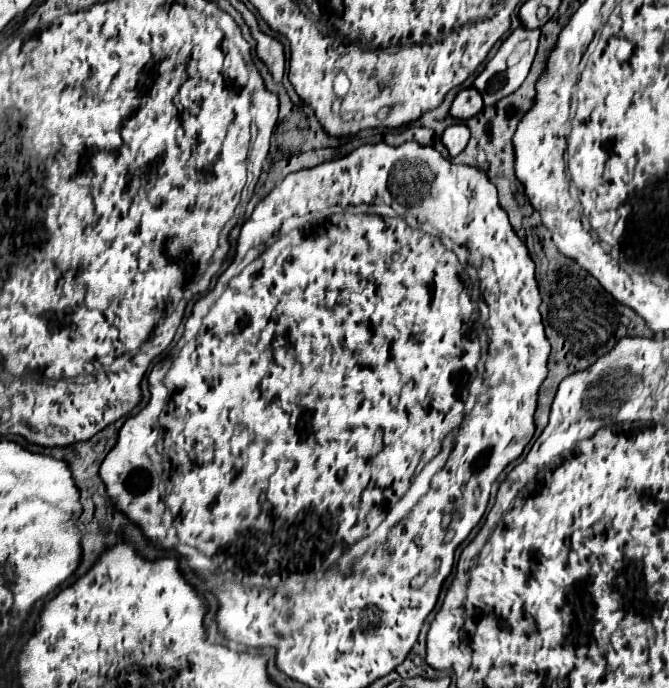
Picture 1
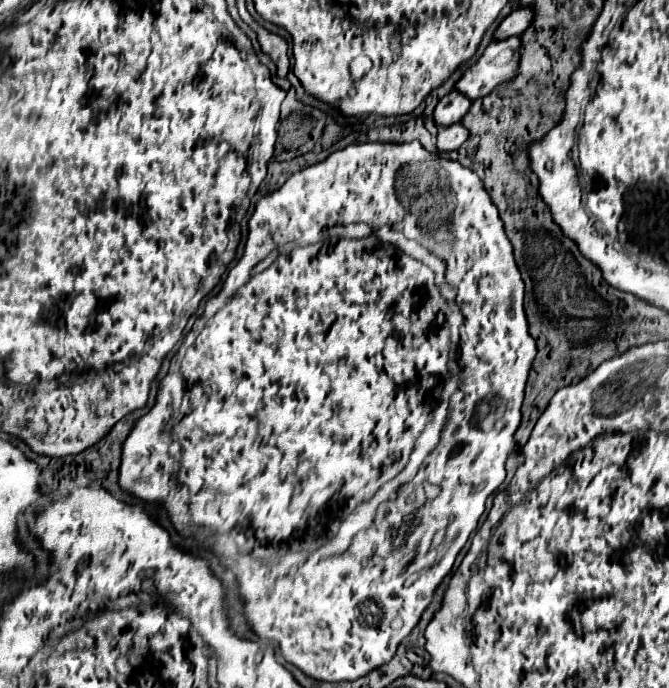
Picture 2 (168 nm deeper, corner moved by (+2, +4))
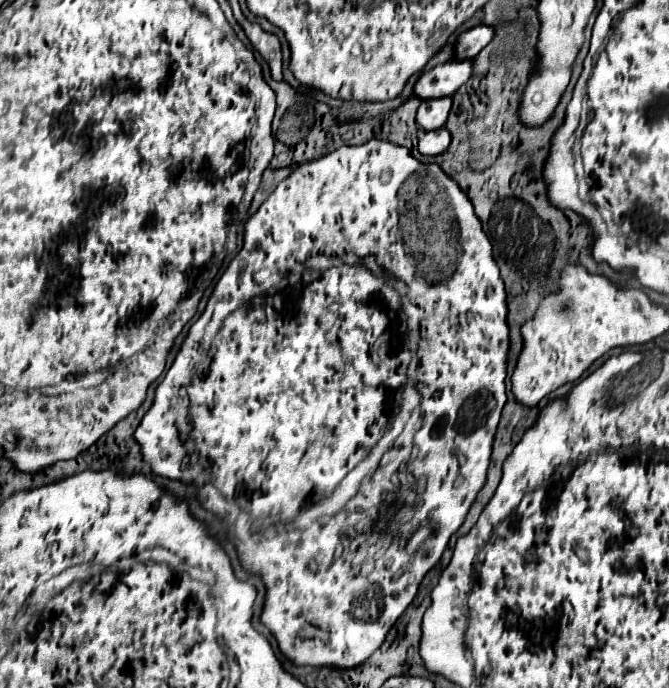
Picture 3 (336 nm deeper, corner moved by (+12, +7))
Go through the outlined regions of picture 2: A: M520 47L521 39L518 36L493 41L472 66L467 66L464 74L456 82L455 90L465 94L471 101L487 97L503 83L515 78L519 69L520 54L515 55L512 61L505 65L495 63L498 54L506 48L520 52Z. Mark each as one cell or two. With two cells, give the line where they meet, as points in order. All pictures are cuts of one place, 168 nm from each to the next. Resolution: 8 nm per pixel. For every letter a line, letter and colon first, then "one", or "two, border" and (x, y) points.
A: one

